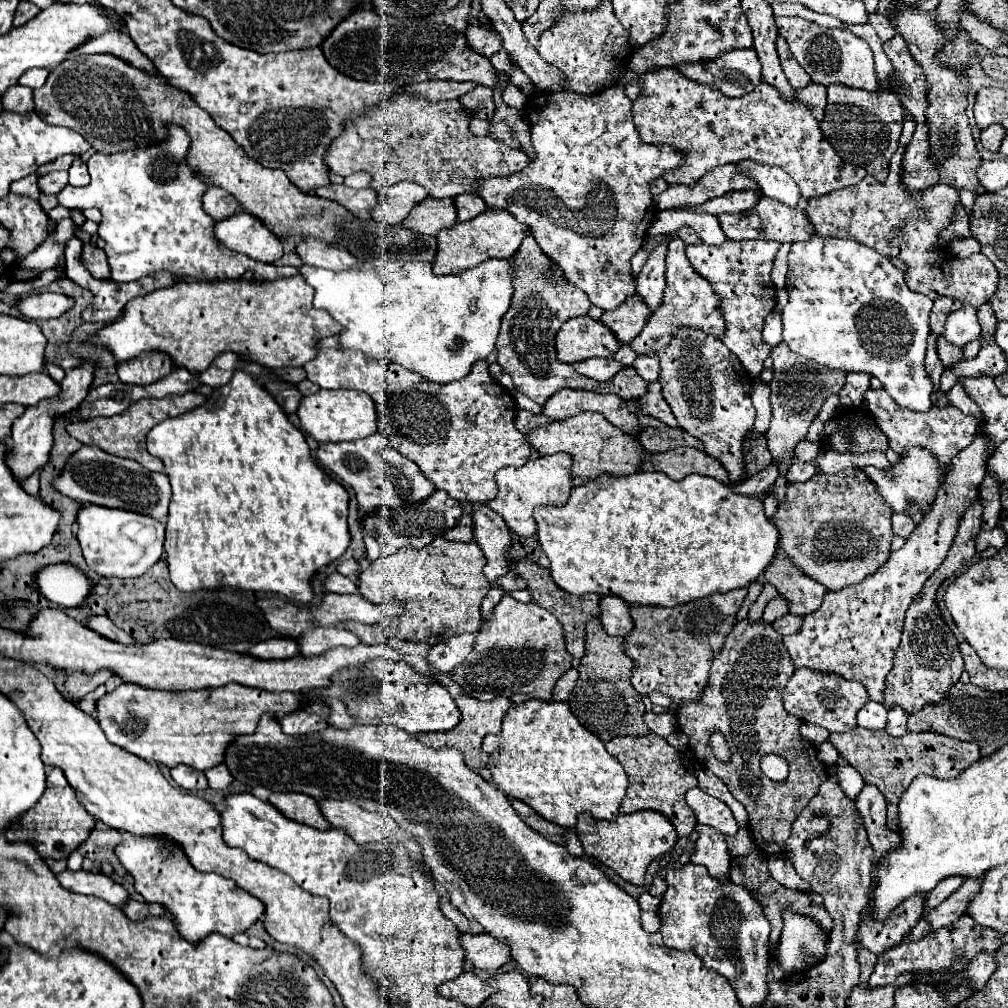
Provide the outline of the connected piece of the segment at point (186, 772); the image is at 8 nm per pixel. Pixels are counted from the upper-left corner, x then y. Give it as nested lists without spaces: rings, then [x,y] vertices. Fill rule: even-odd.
[[[175,766],[171,770],[173,780],[177,782],[177,786],[185,788],[185,790],[205,790],[207,788],[207,778],[203,772],[197,772],[193,768],[185,768],[185,766]]]

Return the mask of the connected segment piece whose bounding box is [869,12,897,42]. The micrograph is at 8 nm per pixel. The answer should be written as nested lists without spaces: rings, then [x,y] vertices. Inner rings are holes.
[[[873,12],[873,14],[869,14],[869,24],[877,30],[877,34],[879,34],[879,38],[885,42],[885,40],[891,40],[897,32],[895,32],[895,28],[891,26],[891,22],[883,16],[883,14],[877,14],[877,12]]]

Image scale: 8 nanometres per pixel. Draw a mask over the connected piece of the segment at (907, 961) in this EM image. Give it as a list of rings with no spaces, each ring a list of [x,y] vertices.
[[[963,914],[957,922],[939,930],[931,930],[925,938],[917,940],[917,942],[901,942],[895,948],[885,950],[877,964],[875,964],[875,972],[869,978],[869,986],[885,986],[885,984],[893,984],[893,980],[899,974],[917,974],[917,972],[925,972],[925,974],[933,974],[933,972],[947,972],[955,960],[959,958],[967,958],[969,962],[973,960],[975,954],[979,954],[981,950],[989,952],[995,958],[995,952],[1001,948],[1003,940],[999,938],[997,932],[993,930],[983,930],[979,924],[975,924],[973,918],[969,918],[967,914]]]

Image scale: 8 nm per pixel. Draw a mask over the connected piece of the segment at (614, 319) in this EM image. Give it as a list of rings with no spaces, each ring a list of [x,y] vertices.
[[[631,296],[619,308],[603,312],[601,322],[615,334],[621,344],[629,344],[647,324],[649,310],[639,296]]]

